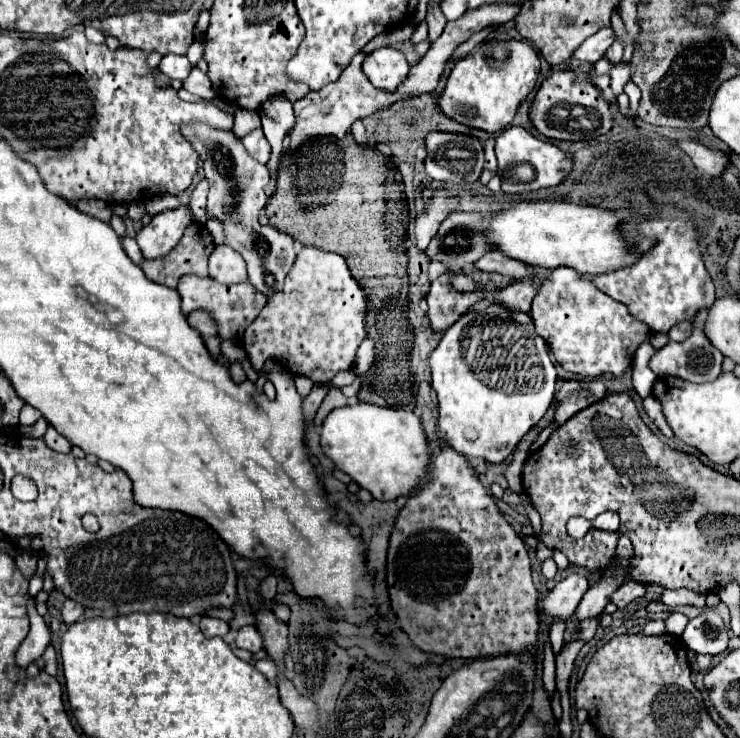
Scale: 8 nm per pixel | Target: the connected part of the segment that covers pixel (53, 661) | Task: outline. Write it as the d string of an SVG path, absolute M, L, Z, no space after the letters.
M52 645L47 647L42 658L45 661L44 671L55 677L57 675L58 656Z

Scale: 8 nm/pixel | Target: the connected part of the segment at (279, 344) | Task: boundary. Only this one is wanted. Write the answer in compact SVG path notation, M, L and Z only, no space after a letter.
M304 245L296 255L296 261L290 273L286 275L284 289L270 295L266 307L260 311L254 323L248 325L242 339L244 351L248 355L250 365L256 371L262 369L266 359L276 359L286 371L294 375L310 377L314 383L330 383L336 373L348 371L354 367L356 349L366 337L366 315L368 315L366 291L352 277L344 257L338 253Z

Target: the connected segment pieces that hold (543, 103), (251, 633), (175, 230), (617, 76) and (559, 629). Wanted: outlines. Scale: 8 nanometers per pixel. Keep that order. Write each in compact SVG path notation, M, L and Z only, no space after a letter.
M554 71L536 91L530 105L530 121L534 127L552 139L562 141L592 141L610 131L614 125L612 105L602 97L602 91L582 71Z
M254 625L240 627L240 629L236 631L234 643L236 643L236 647L246 649L246 651L250 651L250 653L258 653L258 651L262 649L262 637L260 637L260 633L256 631Z
M180 205L176 209L154 215L152 221L136 235L136 243L140 245L142 255L146 259L162 257L172 247L176 247L176 243L182 239L184 229L190 223L196 223L196 219L188 205Z
M620 61L620 63L614 65L614 69L610 71L610 77L612 77L610 87L612 87L612 93L614 95L620 95L622 93L624 85L632 79L632 71L634 71L632 61Z
M555 619L550 628L550 642L554 655L557 656L564 645L564 631L566 629L566 622L560 619Z

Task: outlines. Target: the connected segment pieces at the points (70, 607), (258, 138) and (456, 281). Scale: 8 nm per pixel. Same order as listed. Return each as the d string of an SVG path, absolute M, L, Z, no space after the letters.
M66 599L66 601L64 601L64 605L62 605L62 621L64 621L66 625L74 623L76 619L80 619L80 615L82 615L82 613L84 613L84 607L82 607L80 603L70 601L70 599Z
M260 127L256 131L252 131L252 133L248 133L246 137L242 137L242 145L246 147L246 151L248 151L248 155L252 159L256 159L258 163L264 163L264 165L268 163L268 159L270 159L270 143L266 141Z
M450 273L450 283L452 283L454 289L458 289L462 293L472 293L472 291L480 289L476 285L476 281L472 277L468 277L466 273Z

